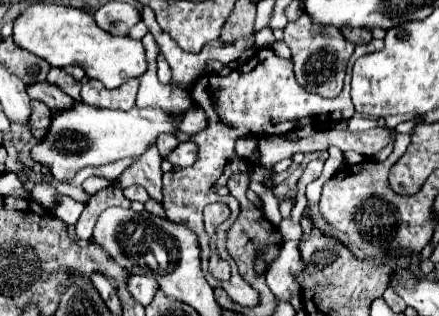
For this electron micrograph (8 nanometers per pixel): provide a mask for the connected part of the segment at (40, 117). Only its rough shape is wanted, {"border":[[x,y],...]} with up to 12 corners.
{"border":[[32,101],[30,133],[42,139],[52,123],[52,111]]}

